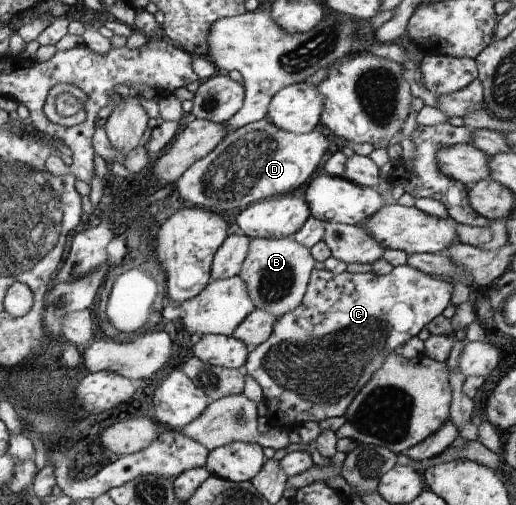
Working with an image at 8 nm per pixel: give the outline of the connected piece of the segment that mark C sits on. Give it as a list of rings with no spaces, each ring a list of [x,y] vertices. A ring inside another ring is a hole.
[[[406,263],[394,266],[387,275],[373,272],[353,274],[350,271],[334,275],[325,269],[314,268],[302,303],[278,318],[271,336],[258,348],[250,350],[245,364],[244,373],[255,379],[262,388],[265,402],[270,406],[269,417],[273,426],[290,431],[300,427],[305,421],[319,423],[328,417],[344,415],[351,401],[382,367],[386,356],[402,347],[406,341],[427,327],[429,321],[442,314],[451,303],[453,289],[452,283],[434,279]],[[282,393],[300,397],[302,407],[296,409],[296,415],[282,415]]]

